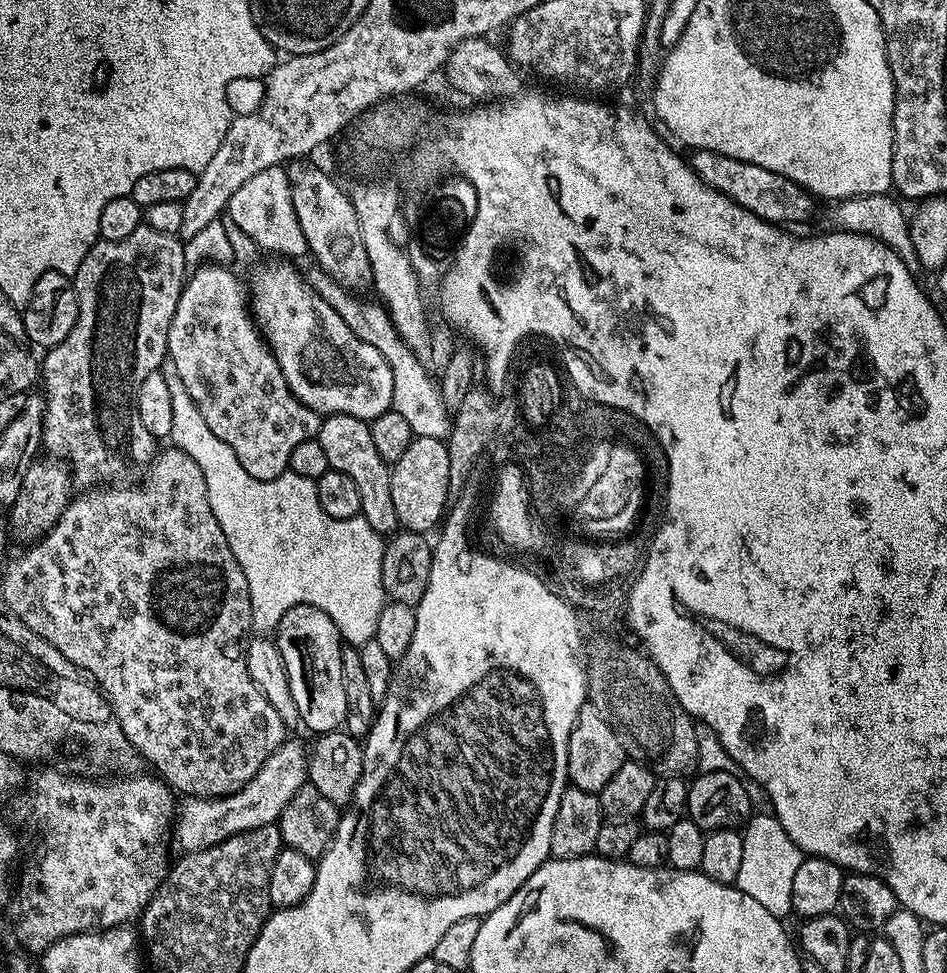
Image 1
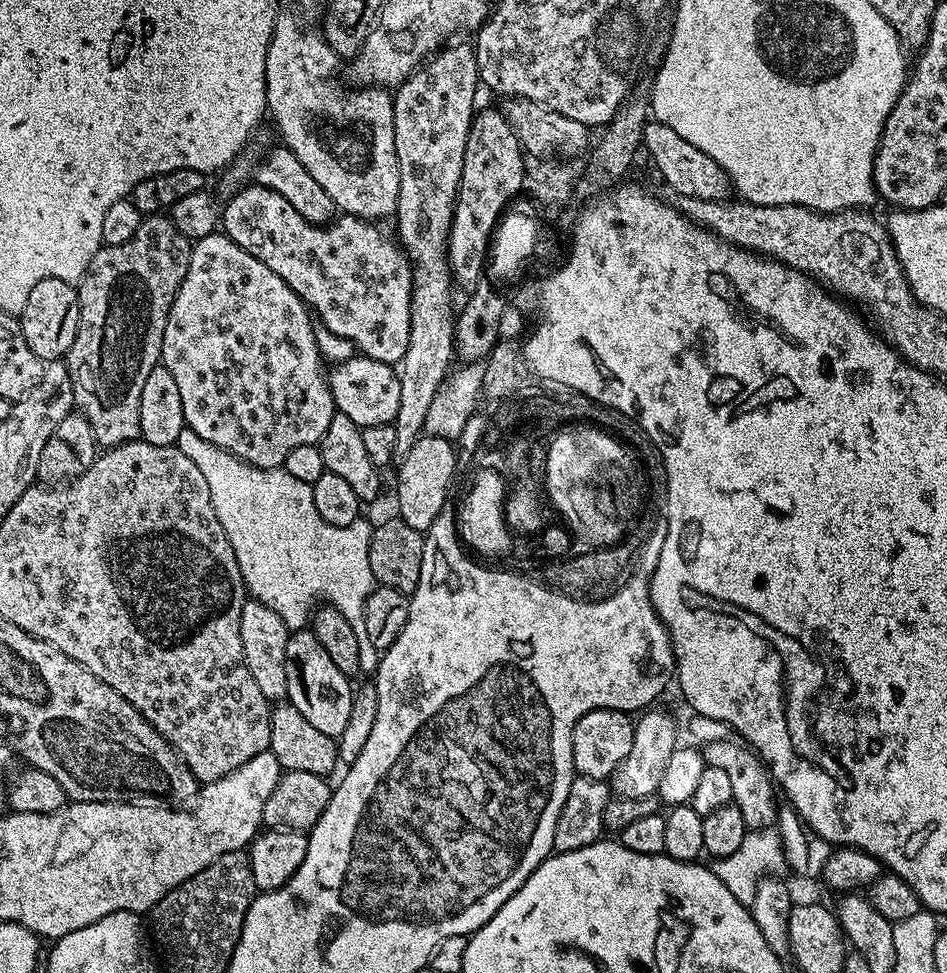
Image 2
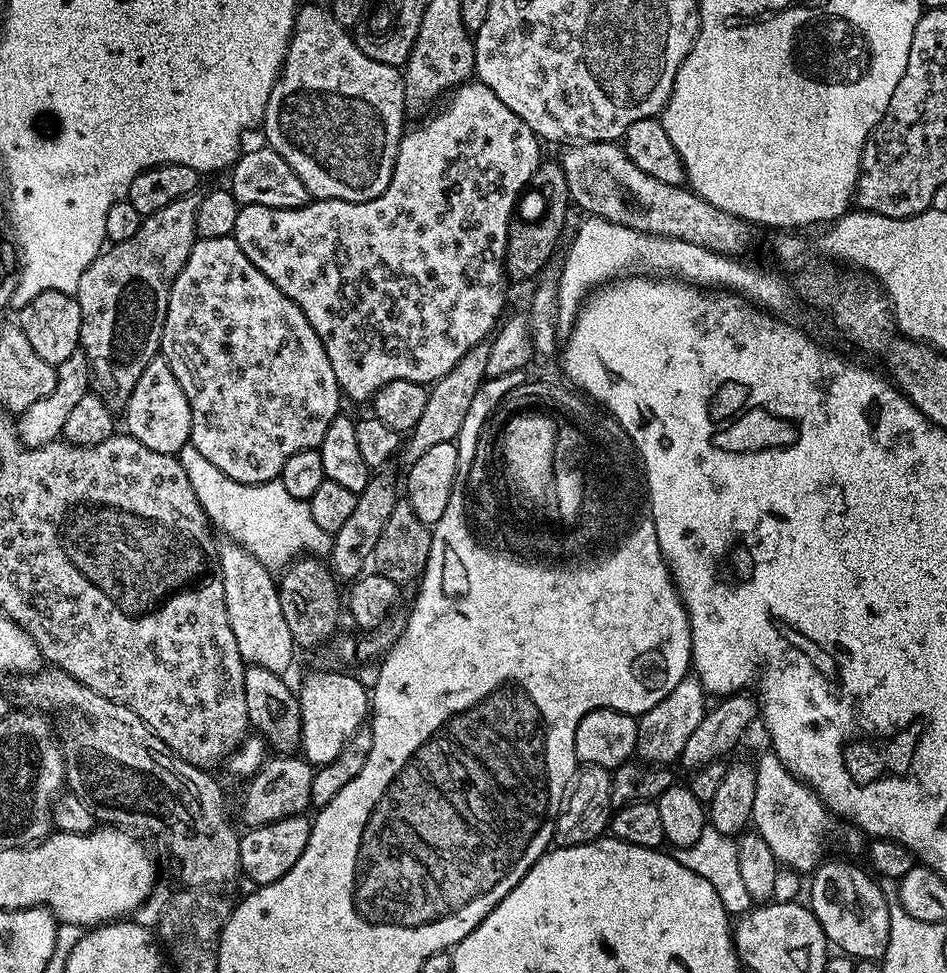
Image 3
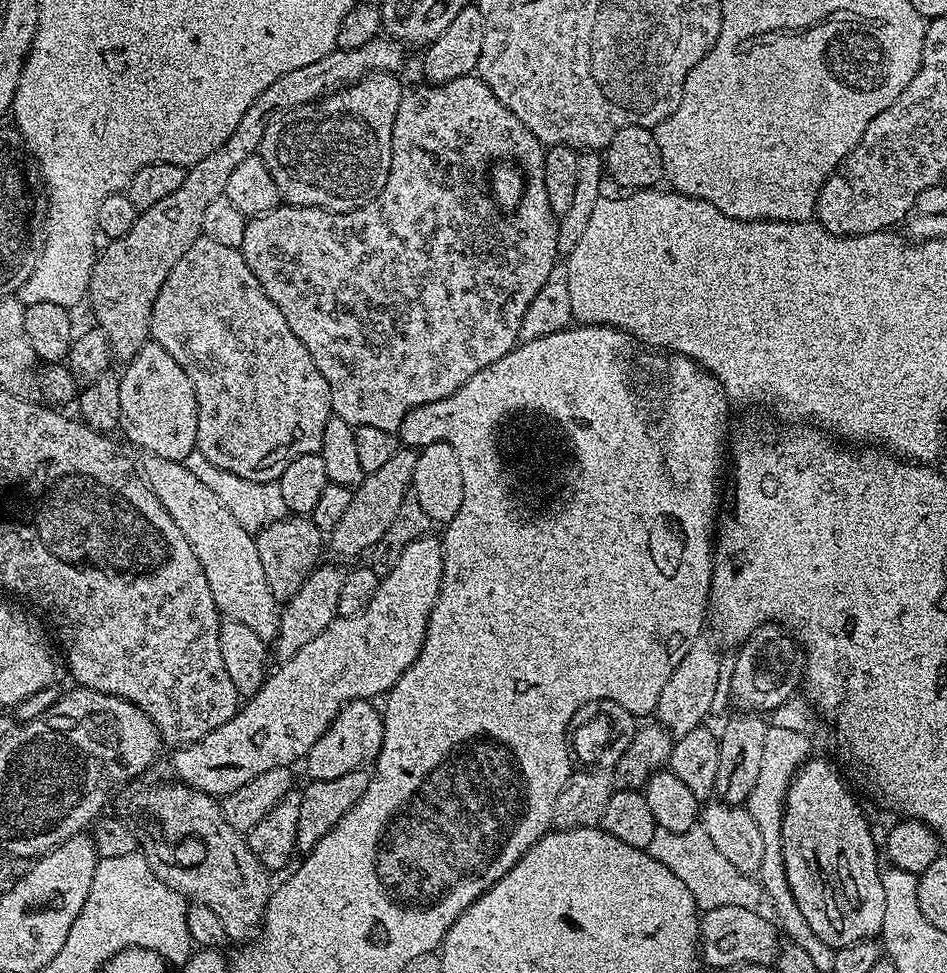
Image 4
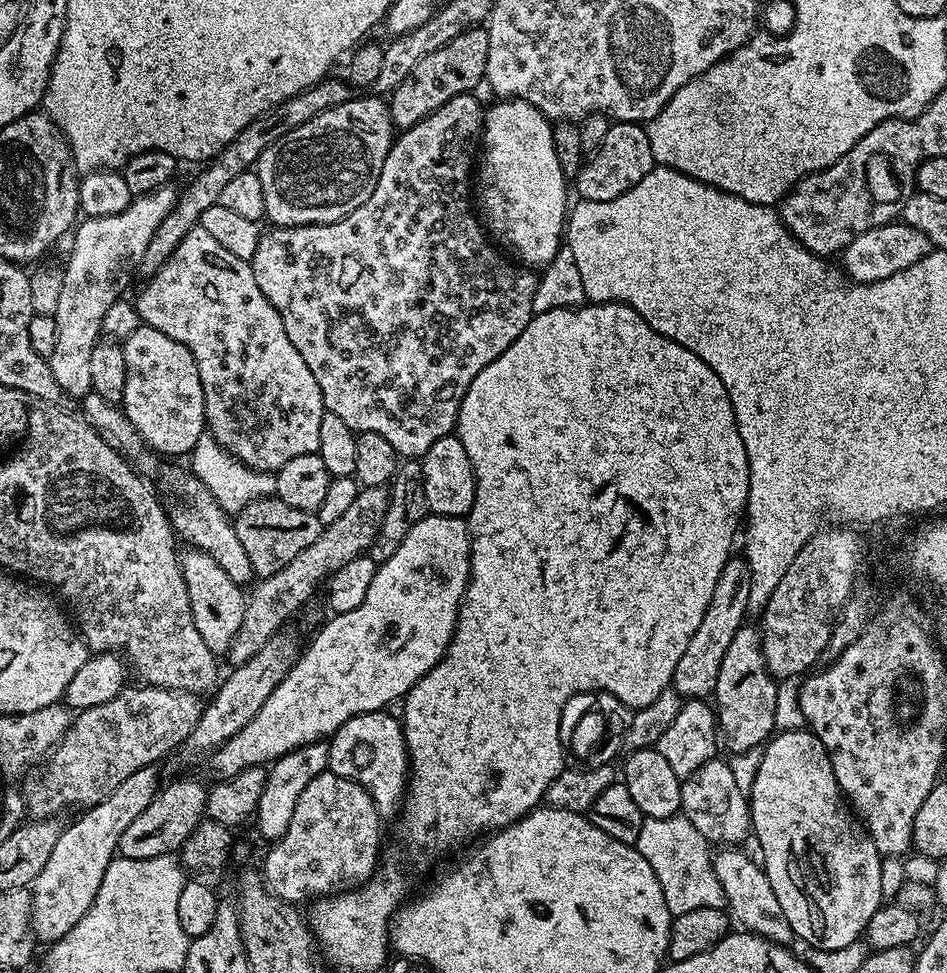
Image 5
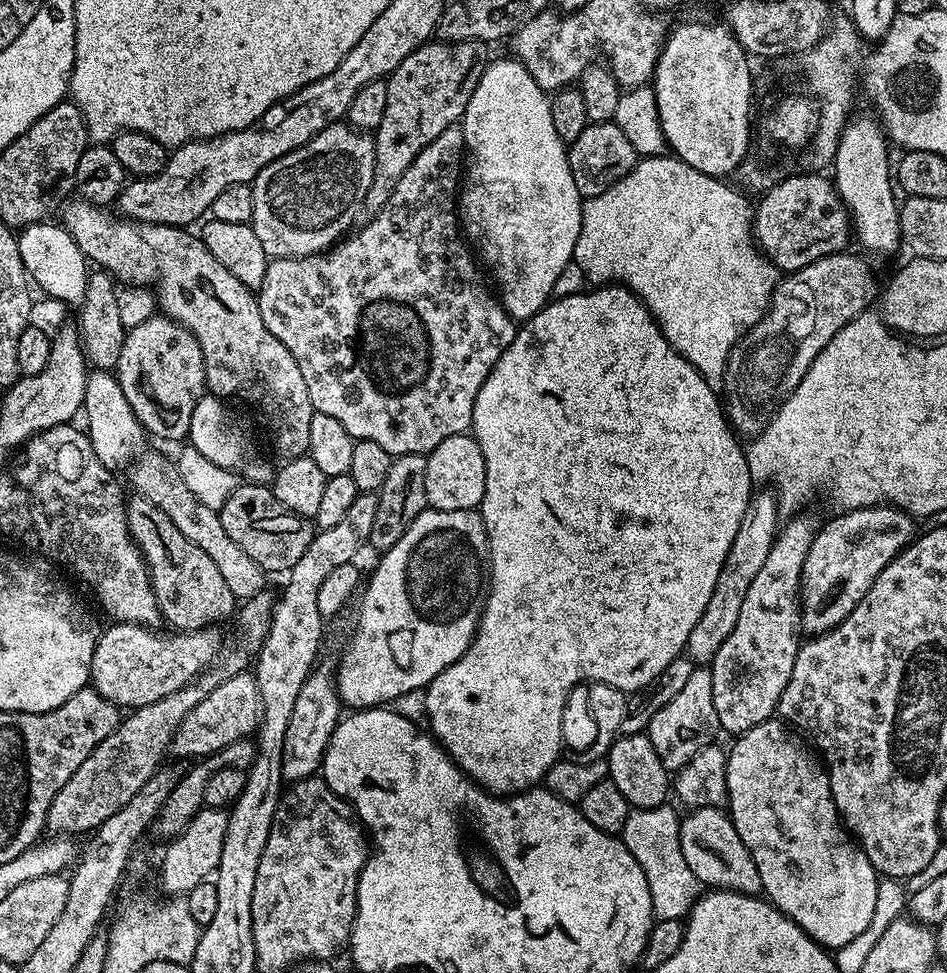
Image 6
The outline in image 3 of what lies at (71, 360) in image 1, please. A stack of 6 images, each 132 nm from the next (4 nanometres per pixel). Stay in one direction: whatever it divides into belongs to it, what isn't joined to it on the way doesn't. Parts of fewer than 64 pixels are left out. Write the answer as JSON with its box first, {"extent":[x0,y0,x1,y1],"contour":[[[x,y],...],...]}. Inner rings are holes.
{"extent":[74,195,198,414],"contour":[[[195,195],[178,198],[178,202],[170,202],[170,206],[162,206],[162,210],[144,217],[142,226],[138,226],[138,231],[126,238],[126,242],[105,247],[96,260],[90,262],[78,282],[78,290],[74,295],[82,310],[80,348],[88,355],[96,395],[102,397],[114,414],[123,413],[124,405],[127,404],[138,378],[142,378],[142,370],[146,370],[149,362],[160,352],[170,290],[182,266],[186,266],[190,250],[198,239],[196,201]]]}

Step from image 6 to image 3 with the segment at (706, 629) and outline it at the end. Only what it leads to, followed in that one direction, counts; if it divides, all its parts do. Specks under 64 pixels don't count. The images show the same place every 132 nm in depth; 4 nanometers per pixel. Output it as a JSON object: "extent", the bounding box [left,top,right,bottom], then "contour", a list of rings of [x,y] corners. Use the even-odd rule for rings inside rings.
{"extent":[635,678,706,766],"contour":[[[685,678],[658,702],[649,712],[645,712],[639,717],[636,729],[638,738],[636,739],[635,755],[643,763],[653,766],[672,766],[677,763],[686,746],[686,741],[690,739],[690,734],[698,727],[698,722],[702,722],[706,711],[706,693],[699,679]]]}

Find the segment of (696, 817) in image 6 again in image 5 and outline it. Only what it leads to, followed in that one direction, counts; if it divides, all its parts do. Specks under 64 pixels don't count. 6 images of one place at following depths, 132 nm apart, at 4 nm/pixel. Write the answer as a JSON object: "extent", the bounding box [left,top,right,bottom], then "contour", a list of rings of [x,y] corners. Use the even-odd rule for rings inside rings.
{"extent":[712,848,794,946],"contour":[[[722,848],[713,855],[712,865],[719,882],[722,883],[724,903],[731,919],[736,920],[745,932],[766,938],[775,944],[785,946],[793,943],[794,937],[790,922],[786,922],[786,914],[782,914],[782,906],[775,896],[771,875],[764,871],[738,848]]]}

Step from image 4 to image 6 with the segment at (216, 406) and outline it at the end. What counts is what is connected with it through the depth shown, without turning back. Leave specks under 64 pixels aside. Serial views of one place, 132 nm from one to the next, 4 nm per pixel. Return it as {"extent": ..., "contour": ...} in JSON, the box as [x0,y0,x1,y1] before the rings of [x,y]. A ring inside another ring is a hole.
{"extent":[62,200,314,457],"contour":[[[73,200],[73,204],[63,205],[62,223],[74,242],[78,242],[78,250],[82,250],[85,260],[103,271],[111,272],[121,285],[154,286],[159,311],[178,321],[182,327],[189,328],[194,338],[198,338],[198,346],[202,346],[207,391],[225,402],[241,400],[244,404],[261,408],[269,416],[269,430],[276,432],[276,448],[281,452],[281,457],[305,455],[310,442],[310,418],[314,411],[310,393],[306,390],[306,378],[302,378],[302,370],[298,370],[294,354],[290,354],[290,350],[286,350],[286,346],[282,346],[282,342],[266,330],[266,322],[262,322],[256,301],[257,293],[242,286],[242,282],[238,282],[238,278],[234,278],[234,274],[230,274],[230,270],[226,270],[226,266],[222,266],[210,250],[206,250],[199,235],[192,233],[191,236],[188,233],[191,231],[171,224],[141,224],[89,200]]]}

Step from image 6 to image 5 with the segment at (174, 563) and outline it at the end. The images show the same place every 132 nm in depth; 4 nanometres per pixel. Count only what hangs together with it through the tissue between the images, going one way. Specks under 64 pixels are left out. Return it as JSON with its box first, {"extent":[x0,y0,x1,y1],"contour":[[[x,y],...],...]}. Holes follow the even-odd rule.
{"extent":[180,550,246,654],"contour":[[[188,550],[180,556],[180,569],[186,582],[186,590],[190,598],[190,610],[194,618],[194,627],[198,634],[210,646],[210,650],[217,654],[227,653],[231,640],[238,634],[243,624],[243,612],[246,592],[241,585],[236,584],[214,558],[205,552]]]}

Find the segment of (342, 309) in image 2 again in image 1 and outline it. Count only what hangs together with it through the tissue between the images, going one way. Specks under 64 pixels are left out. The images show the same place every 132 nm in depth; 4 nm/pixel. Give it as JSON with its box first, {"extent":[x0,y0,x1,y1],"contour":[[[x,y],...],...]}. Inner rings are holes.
{"extent":[226,166,309,258],"contour":[[[277,166],[258,170],[250,182],[242,182],[238,190],[234,190],[234,198],[230,198],[226,216],[240,230],[254,240],[260,250],[265,253],[277,252],[280,258],[296,258],[292,256],[309,255],[308,243],[302,234],[302,226],[298,226],[298,218],[294,214],[294,202],[290,198],[290,182],[287,167]]]}

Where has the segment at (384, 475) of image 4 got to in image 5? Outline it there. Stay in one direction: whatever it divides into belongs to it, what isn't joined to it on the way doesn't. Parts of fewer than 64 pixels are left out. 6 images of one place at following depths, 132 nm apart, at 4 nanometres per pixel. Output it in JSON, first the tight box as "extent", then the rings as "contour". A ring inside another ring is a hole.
{"extent":[226,487,389,667],"contour":[[[368,487],[360,490],[354,503],[337,521],[325,525],[318,536],[306,547],[300,550],[297,557],[292,558],[278,573],[259,579],[247,595],[243,624],[238,634],[231,640],[226,658],[233,667],[245,664],[270,640],[281,631],[290,619],[312,596],[314,585],[320,585],[338,569],[352,561],[355,557],[365,555],[373,544],[382,518],[388,509],[389,491],[383,487]]]}

